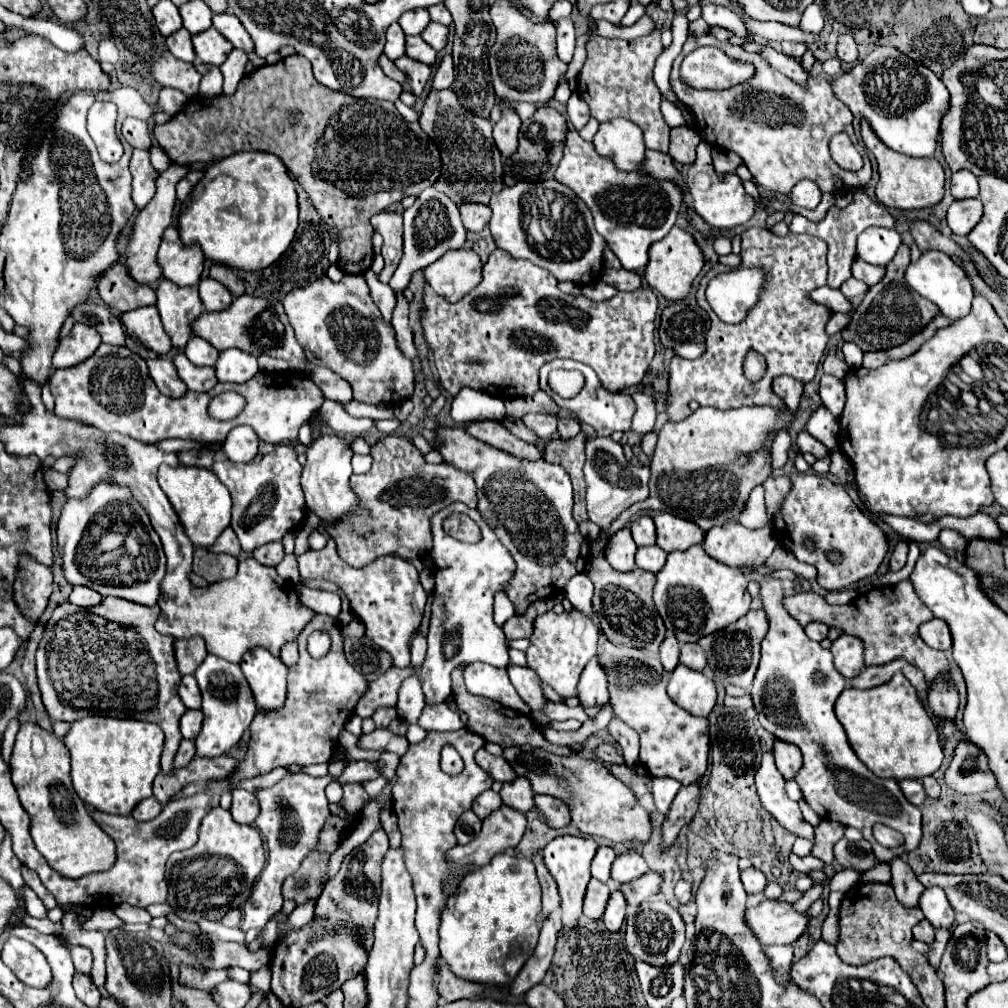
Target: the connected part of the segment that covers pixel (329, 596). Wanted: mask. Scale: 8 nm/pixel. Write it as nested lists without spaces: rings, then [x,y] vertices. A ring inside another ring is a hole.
[[[301,584],[297,594],[299,594],[299,600],[301,600],[307,608],[315,610],[317,614],[327,614],[327,616],[331,616],[331,618],[337,618],[339,612],[341,612],[341,598],[339,598],[339,594],[335,594],[335,592],[313,590],[313,588]]]

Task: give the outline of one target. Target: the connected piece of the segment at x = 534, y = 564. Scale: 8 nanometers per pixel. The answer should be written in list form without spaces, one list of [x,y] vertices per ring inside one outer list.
[[[441,426],[437,434],[443,440],[439,448],[443,460],[457,470],[473,474],[479,498],[477,510],[517,562],[517,572],[507,588],[507,596],[517,606],[517,614],[523,614],[539,598],[559,594],[571,576],[583,572],[589,562],[589,542],[579,534],[577,522],[571,516],[573,494],[569,474],[561,466],[545,460],[517,460],[469,436],[463,428]]]

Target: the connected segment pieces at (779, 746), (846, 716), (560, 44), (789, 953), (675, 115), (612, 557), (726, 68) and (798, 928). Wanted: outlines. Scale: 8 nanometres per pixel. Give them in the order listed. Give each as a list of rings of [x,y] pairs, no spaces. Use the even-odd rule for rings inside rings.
[[[775,738],[773,740],[773,756],[775,756],[777,770],[785,778],[793,778],[797,774],[797,768],[801,768],[801,752],[789,742],[781,742]]]
[[[895,674],[887,684],[869,690],[845,688],[835,702],[835,714],[857,758],[879,778],[925,778],[939,770],[943,748],[937,728],[905,676]]]
[[[571,18],[557,20],[555,30],[557,30],[557,54],[563,62],[569,64],[575,50],[575,28],[573,28]]]
[[[769,946],[763,950],[771,958],[779,984],[785,984],[789,980],[789,966],[793,962],[793,946]]]
[[[665,96],[661,98],[660,110],[664,120],[669,124],[670,128],[686,126],[685,119],[680,110],[672,105]]]
[[[623,528],[609,538],[605,548],[605,558],[615,570],[629,572],[635,568],[635,550],[637,546],[631,538],[631,530]]]
[[[697,48],[681,64],[681,82],[695,90],[729,90],[755,76],[755,66],[733,62],[717,48]]]
[[[763,900],[759,906],[745,910],[745,924],[763,946],[793,944],[803,934],[807,918],[795,912],[789,902]]]

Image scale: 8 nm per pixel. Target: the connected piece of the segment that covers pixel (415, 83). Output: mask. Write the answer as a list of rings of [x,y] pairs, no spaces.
[[[409,56],[397,58],[395,64],[397,64],[397,68],[407,76],[409,86],[413,88],[413,94],[419,96],[419,94],[423,92],[423,88],[425,88],[425,82],[427,82],[429,76],[431,76],[431,68],[429,68],[427,64],[423,64],[423,62],[417,62],[417,60],[409,58]]]

